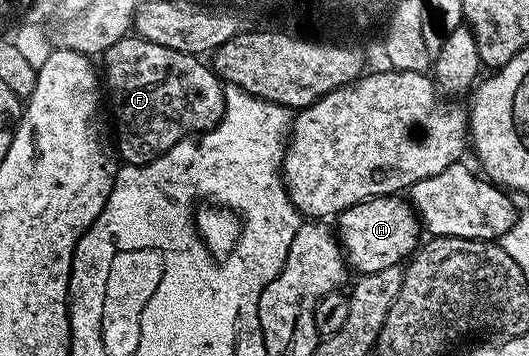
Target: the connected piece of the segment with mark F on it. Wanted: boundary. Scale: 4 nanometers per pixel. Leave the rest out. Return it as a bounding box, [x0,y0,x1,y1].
[102,35,224,164]

